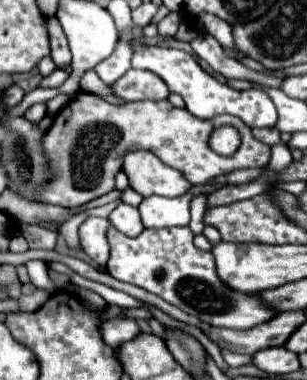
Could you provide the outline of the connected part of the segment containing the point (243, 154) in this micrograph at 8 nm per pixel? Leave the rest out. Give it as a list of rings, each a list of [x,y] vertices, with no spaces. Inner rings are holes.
[[[81,93],[79,97],[75,97],[75,101],[71,101],[65,109],[59,111],[51,129],[43,137],[43,149],[45,149],[45,155],[49,157],[53,179],[49,181],[49,185],[45,185],[45,189],[41,191],[41,197],[43,197],[43,201],[47,201],[51,205],[59,205],[59,207],[67,207],[67,209],[85,205],[85,203],[113,191],[115,189],[115,175],[117,175],[117,171],[121,171],[121,159],[133,149],[153,151],[165,165],[177,169],[183,177],[187,177],[189,183],[207,183],[207,181],[211,181],[211,177],[217,177],[221,173],[231,173],[237,169],[265,167],[269,163],[269,157],[271,157],[271,149],[265,143],[257,141],[251,135],[251,129],[247,129],[243,125],[243,121],[239,121],[237,117],[223,115],[223,117],[213,117],[211,121],[199,121],[197,117],[191,117],[191,113],[187,109],[173,107],[167,99],[158,102],[147,100],[115,105],[103,101],[97,95],[87,95],[87,93]],[[219,125],[231,125],[241,135],[239,149],[229,157],[217,155],[209,147],[209,137]]]

